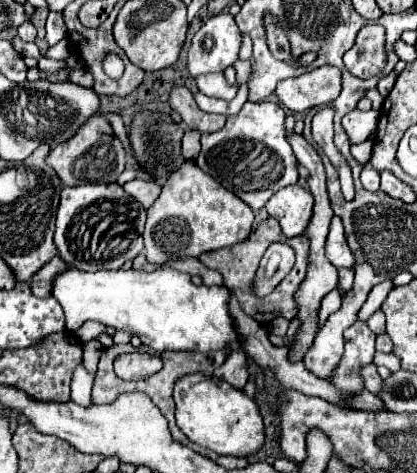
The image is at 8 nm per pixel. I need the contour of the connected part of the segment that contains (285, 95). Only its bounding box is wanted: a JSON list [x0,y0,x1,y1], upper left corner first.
[275,66,341,112]

